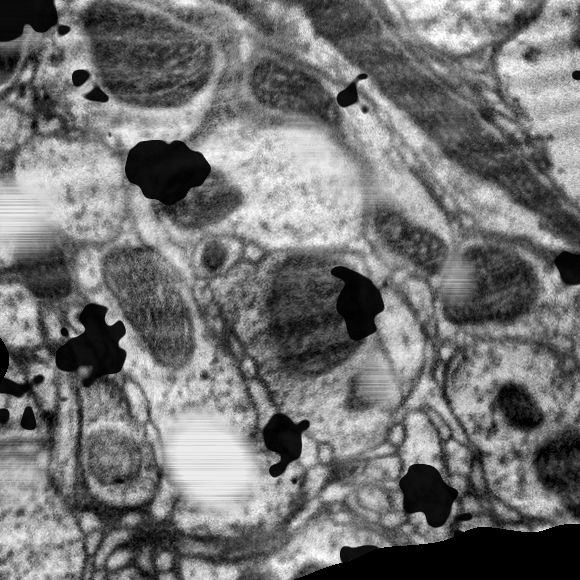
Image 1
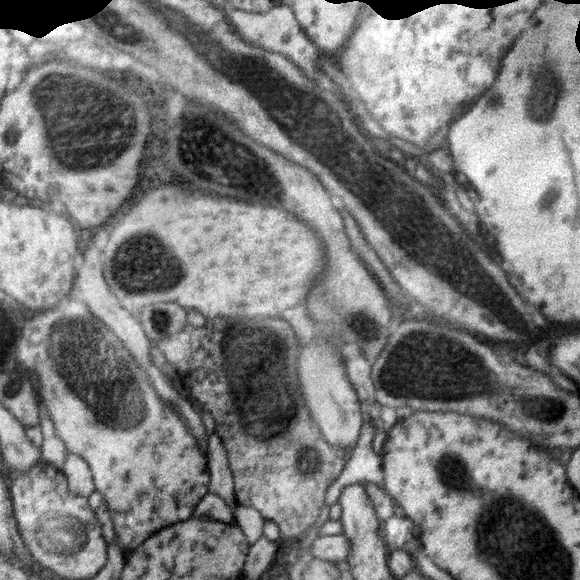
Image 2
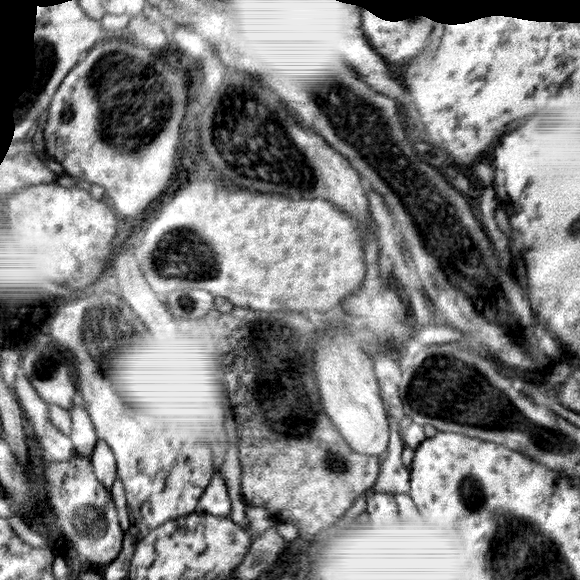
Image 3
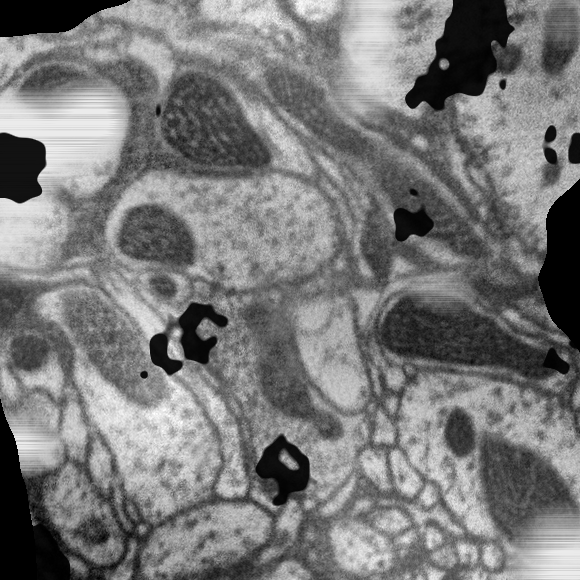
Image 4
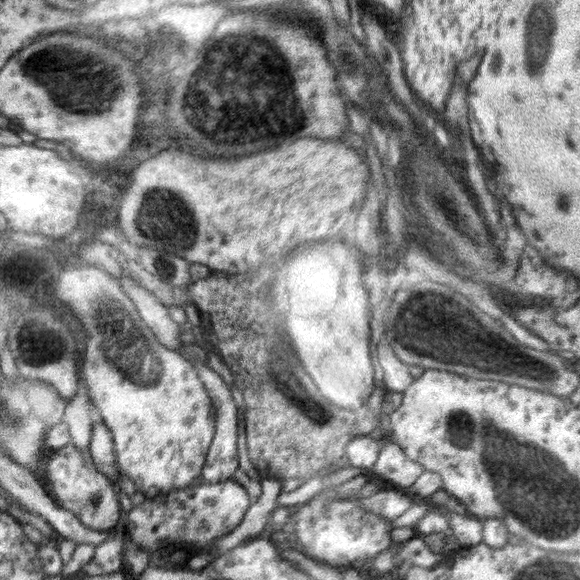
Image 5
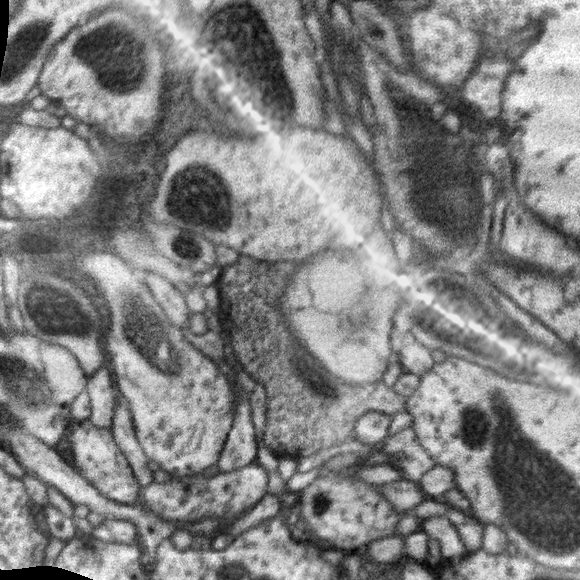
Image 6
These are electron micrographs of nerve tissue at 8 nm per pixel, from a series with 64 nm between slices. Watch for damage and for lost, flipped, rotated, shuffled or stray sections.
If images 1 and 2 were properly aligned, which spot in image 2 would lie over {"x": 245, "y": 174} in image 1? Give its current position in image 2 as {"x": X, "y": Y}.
{"x": 184, "y": 245}

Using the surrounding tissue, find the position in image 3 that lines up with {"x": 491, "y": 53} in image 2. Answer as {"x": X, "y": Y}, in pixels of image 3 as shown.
{"x": 557, "y": 77}

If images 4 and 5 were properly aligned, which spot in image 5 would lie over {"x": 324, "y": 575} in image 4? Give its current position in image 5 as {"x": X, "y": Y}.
{"x": 294, "y": 560}

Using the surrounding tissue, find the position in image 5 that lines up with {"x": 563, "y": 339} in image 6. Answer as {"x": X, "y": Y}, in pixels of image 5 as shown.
{"x": 553, "y": 347}

